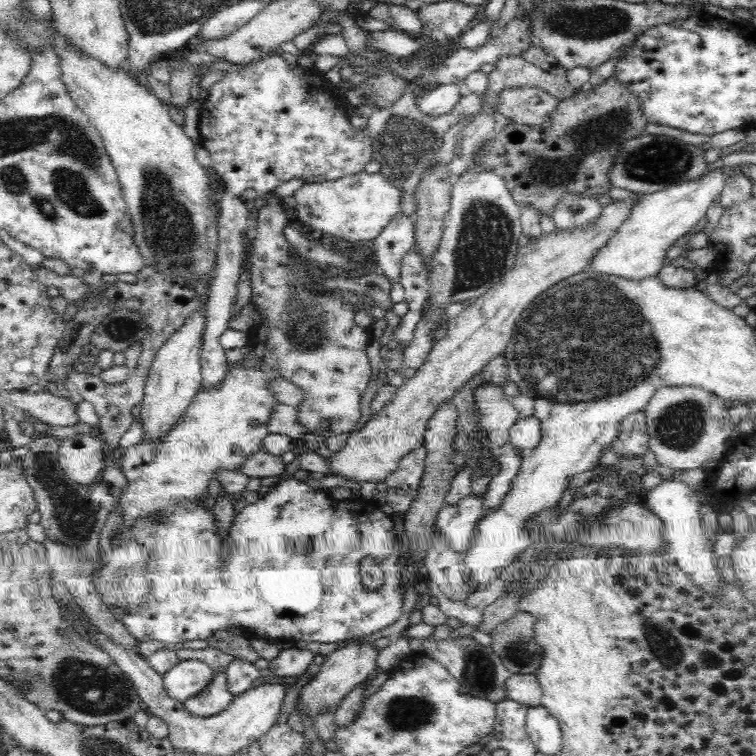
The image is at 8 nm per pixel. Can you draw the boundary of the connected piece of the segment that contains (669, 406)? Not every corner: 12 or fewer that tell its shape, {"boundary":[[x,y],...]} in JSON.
{"boundary":[[660,387],[643,413],[658,464],[719,462],[735,427],[702,387]]}

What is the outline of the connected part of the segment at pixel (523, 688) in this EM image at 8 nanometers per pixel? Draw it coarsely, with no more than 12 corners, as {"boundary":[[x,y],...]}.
{"boundary":[[535,673],[514,674],[507,699],[541,705],[543,689]]}

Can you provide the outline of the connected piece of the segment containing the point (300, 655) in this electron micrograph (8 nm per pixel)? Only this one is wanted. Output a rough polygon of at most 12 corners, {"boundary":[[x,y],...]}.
{"boundary":[[282,649],[269,661],[274,676],[305,674],[315,653]]}

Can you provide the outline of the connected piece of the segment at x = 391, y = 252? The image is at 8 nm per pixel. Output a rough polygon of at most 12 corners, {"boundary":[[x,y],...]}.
{"boundary":[[402,213],[373,240],[378,266],[393,286],[392,304],[404,300],[398,273],[416,225]]}

